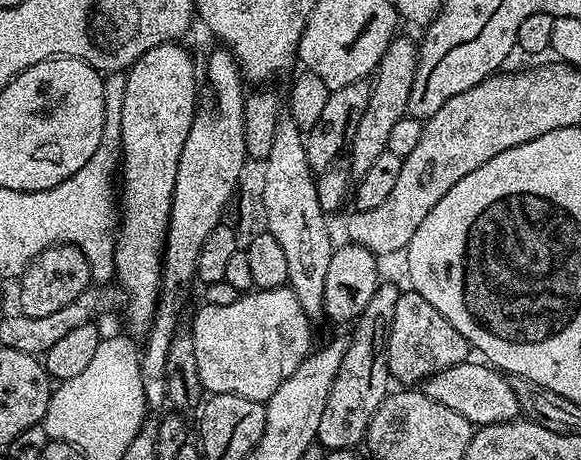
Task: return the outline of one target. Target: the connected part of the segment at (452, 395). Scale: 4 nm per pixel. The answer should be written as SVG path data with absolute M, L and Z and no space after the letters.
M474 360L461 361L456 363L456 367L448 367L434 377L427 377L424 382L424 392L428 395L428 399L444 403L444 407L456 411L456 415L464 415L464 419L468 419L475 427L515 420L520 410L516 393L510 386L509 380L493 365Z

